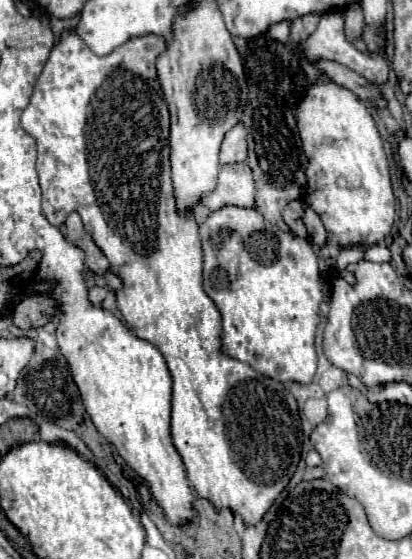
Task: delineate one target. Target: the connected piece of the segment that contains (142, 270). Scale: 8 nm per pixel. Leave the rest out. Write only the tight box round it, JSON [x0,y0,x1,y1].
[21,31,303,525]

